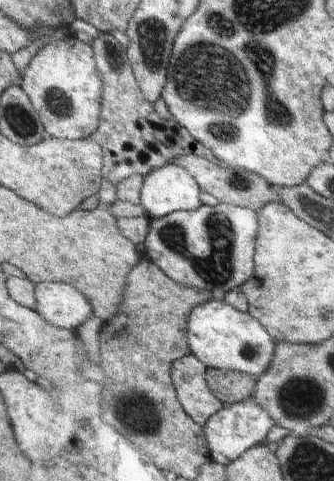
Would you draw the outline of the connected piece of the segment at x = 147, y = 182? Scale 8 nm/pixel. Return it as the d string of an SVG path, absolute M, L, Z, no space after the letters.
M164 164L144 177L141 189L141 206L151 218L161 218L179 211L192 211L203 205L199 198L201 189L196 180L185 169L174 164Z

